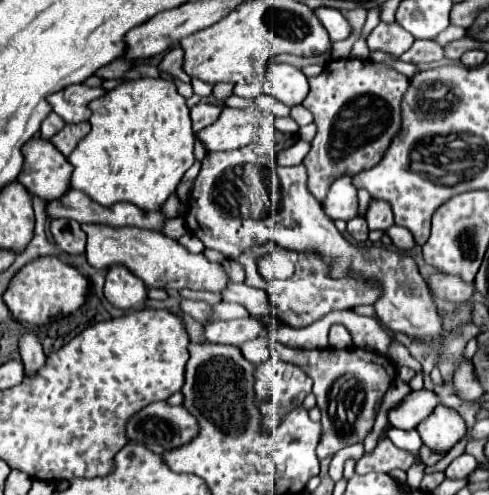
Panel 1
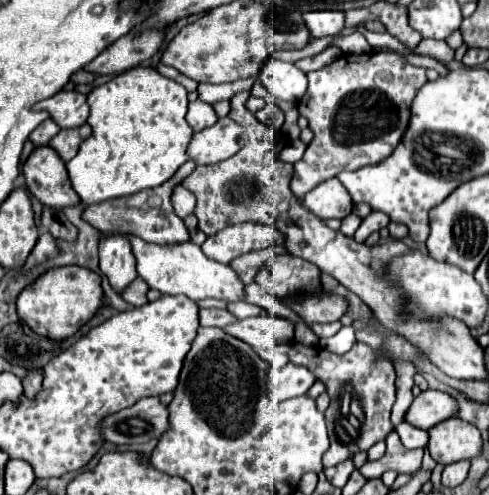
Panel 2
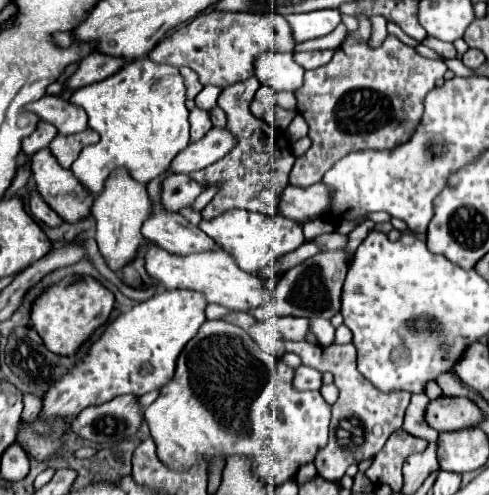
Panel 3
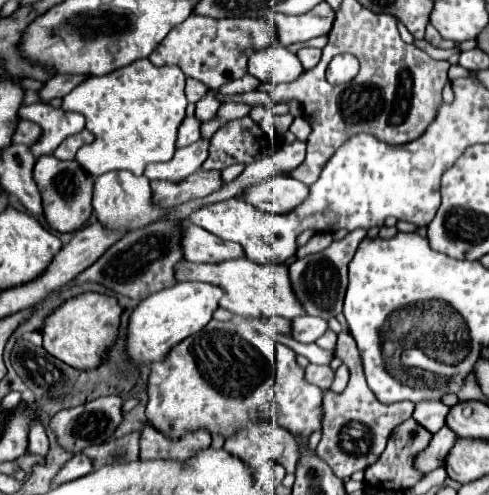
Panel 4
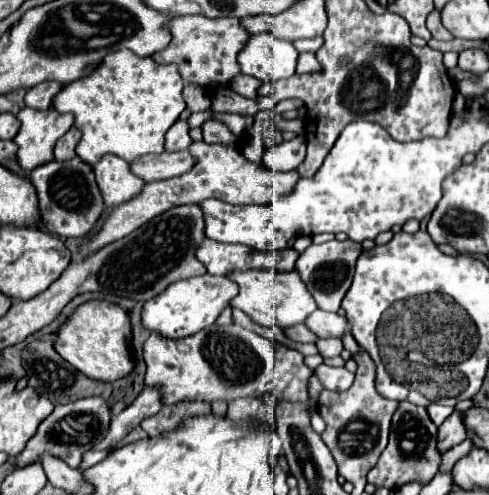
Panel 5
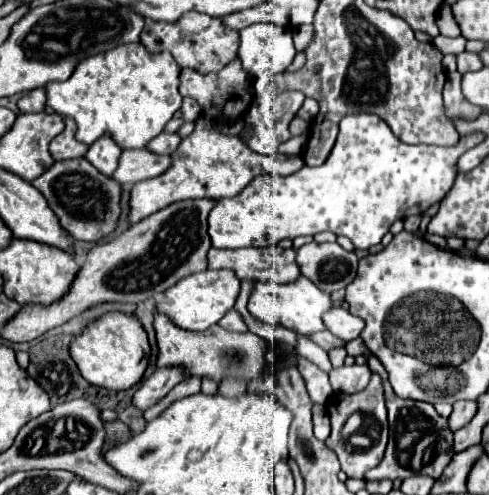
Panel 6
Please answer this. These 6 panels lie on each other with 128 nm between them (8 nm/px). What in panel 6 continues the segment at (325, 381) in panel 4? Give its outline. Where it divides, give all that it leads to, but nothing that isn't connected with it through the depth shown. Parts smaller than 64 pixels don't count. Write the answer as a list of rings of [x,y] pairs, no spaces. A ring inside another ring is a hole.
[[[344,366],[334,368],[330,372],[330,384],[336,394],[356,394],[368,386],[368,380],[372,378],[372,370],[368,366]]]

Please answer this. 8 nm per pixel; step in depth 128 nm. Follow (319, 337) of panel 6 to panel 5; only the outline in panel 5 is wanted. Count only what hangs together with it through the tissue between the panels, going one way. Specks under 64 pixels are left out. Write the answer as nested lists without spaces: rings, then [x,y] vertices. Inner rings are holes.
[[[304,324],[294,326],[294,328],[286,328],[284,332],[286,332],[292,340],[296,340],[296,342],[312,342],[312,344],[318,342],[318,336],[314,336],[314,332],[308,330]]]

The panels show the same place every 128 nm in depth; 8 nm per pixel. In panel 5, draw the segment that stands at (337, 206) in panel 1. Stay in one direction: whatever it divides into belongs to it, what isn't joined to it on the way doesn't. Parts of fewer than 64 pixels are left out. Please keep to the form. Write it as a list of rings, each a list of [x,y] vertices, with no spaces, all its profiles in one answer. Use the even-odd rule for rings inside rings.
[[[200,140],[200,142],[192,142],[188,150],[192,150],[192,154],[196,156],[196,164],[192,166],[190,172],[170,178],[170,180],[144,184],[140,196],[134,196],[128,204],[120,204],[120,208],[114,208],[114,212],[104,222],[102,230],[96,236],[92,236],[90,242],[86,242],[82,246],[80,256],[96,252],[98,248],[102,248],[110,242],[128,236],[130,232],[134,232],[148,220],[156,218],[158,214],[162,214],[174,206],[200,204],[206,198],[218,198],[218,200],[224,200],[230,204],[268,204],[272,198],[290,192],[292,186],[296,184],[296,180],[300,178],[300,174],[296,170],[274,172],[274,170],[268,170],[264,164],[246,160],[244,154],[240,152],[238,144],[206,144],[204,140]]]

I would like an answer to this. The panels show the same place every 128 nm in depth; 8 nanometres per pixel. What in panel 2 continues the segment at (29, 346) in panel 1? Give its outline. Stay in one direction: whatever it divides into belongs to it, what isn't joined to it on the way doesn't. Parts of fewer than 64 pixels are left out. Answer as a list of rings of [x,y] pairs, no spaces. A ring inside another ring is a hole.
[[[30,370],[28,376],[22,380],[24,384],[24,396],[26,398],[36,398],[36,394],[40,392],[40,386],[42,386],[42,374],[38,370]]]

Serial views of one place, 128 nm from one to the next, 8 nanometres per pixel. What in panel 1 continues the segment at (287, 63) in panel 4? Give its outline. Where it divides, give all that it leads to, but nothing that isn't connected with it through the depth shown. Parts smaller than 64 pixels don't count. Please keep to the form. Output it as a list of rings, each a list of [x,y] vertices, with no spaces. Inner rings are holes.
[[[272,62],[268,66],[266,82],[264,82],[264,92],[278,98],[286,106],[298,106],[308,94],[308,80],[302,74],[302,70],[290,66],[290,64],[280,64]]]

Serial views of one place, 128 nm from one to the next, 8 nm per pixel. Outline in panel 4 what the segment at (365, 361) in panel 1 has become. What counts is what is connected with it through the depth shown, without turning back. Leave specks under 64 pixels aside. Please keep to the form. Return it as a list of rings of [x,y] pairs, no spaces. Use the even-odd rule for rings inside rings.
[[[348,331],[338,334],[333,357],[338,357],[347,365],[350,371],[348,384],[343,392],[336,394],[332,391],[323,392],[322,400],[322,440],[316,448],[318,456],[330,464],[338,478],[352,476],[358,470],[374,464],[386,448],[386,440],[390,432],[412,416],[412,402],[394,402],[382,404],[374,392],[368,388],[364,378],[364,368],[360,364],[360,352],[356,342]],[[288,338],[288,346],[290,346],[296,354],[306,356],[312,364],[327,365],[330,360],[332,360],[332,358],[328,356],[328,352],[322,350],[322,348],[316,346],[316,344],[302,344],[302,342],[294,340],[294,338]],[[354,422],[364,424],[368,430],[354,430]]]

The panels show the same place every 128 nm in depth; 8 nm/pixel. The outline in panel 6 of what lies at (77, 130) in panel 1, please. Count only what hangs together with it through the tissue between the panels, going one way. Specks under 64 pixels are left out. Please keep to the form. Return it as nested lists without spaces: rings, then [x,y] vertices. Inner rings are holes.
[[[64,118],[64,130],[50,142],[50,154],[54,160],[68,160],[68,158],[82,158],[88,150],[86,144],[80,144],[74,136],[76,124],[70,118]]]

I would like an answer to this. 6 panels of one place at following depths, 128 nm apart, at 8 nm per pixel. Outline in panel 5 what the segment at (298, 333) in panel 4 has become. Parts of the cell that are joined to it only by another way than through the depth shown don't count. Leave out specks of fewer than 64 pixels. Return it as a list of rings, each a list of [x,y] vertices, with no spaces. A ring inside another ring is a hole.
[[[312,312],[312,316],[308,316],[306,326],[320,338],[342,338],[348,330],[350,330],[350,322],[346,316],[338,314],[338,312]]]

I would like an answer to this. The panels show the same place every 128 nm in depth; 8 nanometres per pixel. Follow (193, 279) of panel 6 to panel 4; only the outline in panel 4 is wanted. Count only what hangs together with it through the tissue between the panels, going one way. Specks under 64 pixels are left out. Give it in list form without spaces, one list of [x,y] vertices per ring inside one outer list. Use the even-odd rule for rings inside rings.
[[[188,280],[142,300],[132,312],[128,326],[128,356],[132,358],[132,362],[150,364],[154,360],[162,360],[170,348],[202,330],[212,320],[220,296],[224,296],[224,292],[220,292],[220,288],[216,288],[214,284],[196,284]]]

